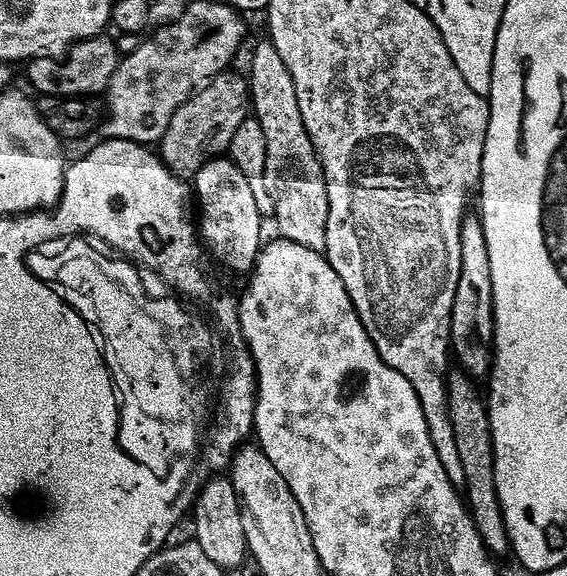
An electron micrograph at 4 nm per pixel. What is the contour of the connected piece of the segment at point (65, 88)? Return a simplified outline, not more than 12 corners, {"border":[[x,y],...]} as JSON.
{"border":[[108,34],[28,60],[41,95],[97,97],[119,62]]}

